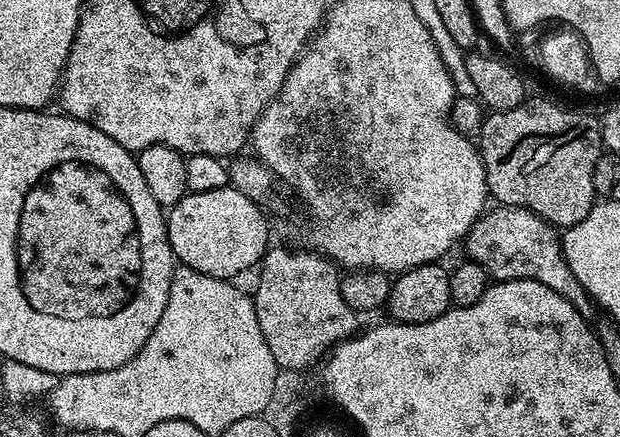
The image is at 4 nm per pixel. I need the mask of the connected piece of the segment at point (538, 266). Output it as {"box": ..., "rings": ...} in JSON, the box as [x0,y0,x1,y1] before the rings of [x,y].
{"box":[463,206,597,320],"rings":[[[497,206],[493,209],[495,210],[490,209],[481,215],[466,234],[463,247],[468,252],[468,259],[483,267],[494,281],[535,280],[563,296],[581,316],[587,320],[592,319],[594,312],[597,312],[596,303],[566,264],[556,227],[529,209],[518,206]]]}

